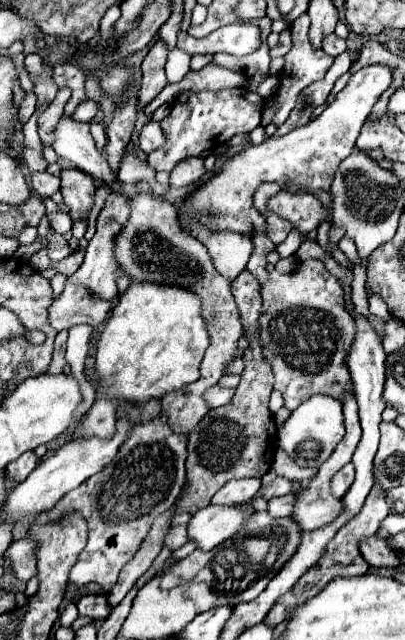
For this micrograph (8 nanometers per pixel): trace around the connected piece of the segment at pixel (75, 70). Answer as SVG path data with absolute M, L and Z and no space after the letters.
M63 63L59 67L53 67L53 71L55 71L53 81L57 83L57 87L69 87L71 89L71 99L65 105L65 113L73 113L79 103L89 99L85 95L85 73L75 63Z

